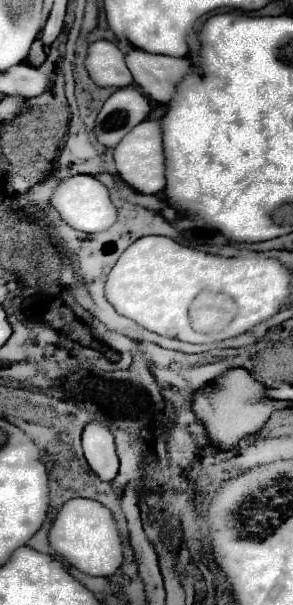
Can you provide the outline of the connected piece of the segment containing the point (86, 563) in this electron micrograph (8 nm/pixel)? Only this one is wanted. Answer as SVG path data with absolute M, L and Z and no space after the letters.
M74 498L62 506L52 522L50 546L88 576L112 576L124 562L122 536L112 512L104 504L88 498Z

